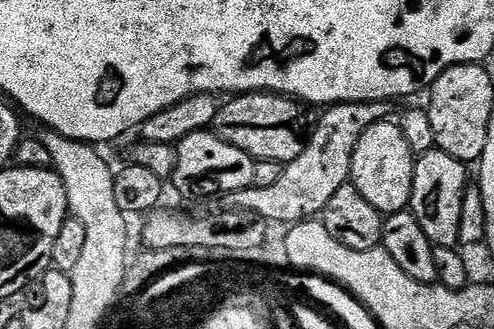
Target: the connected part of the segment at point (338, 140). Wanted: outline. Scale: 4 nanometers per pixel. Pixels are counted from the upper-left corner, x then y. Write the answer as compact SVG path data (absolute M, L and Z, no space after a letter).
M340 102L337 106L327 107L317 120L312 135L307 135L302 156L284 166L282 176L278 176L278 184L270 188L258 188L253 184L247 190L227 195L227 205L233 210L257 214L269 224L295 224L323 215L334 192L349 185L352 153L358 140L362 140L362 132L366 132L370 124L385 121L389 117L388 109L390 106L386 102Z

